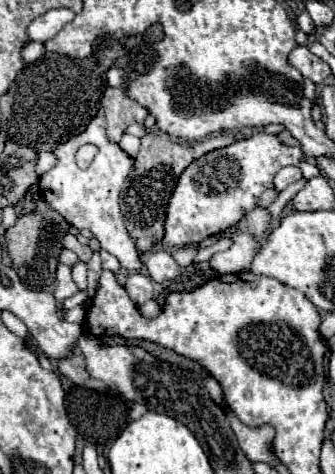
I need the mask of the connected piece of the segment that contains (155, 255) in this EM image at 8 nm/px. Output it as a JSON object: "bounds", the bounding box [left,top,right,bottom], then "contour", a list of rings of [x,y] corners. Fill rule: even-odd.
{"bounds":[146,251,180,281],"contour":[[[152,251],[146,259],[146,269],[148,275],[154,281],[166,281],[166,279],[174,279],[180,275],[180,267],[176,265],[176,261],[172,259],[172,255],[168,251]]]}

